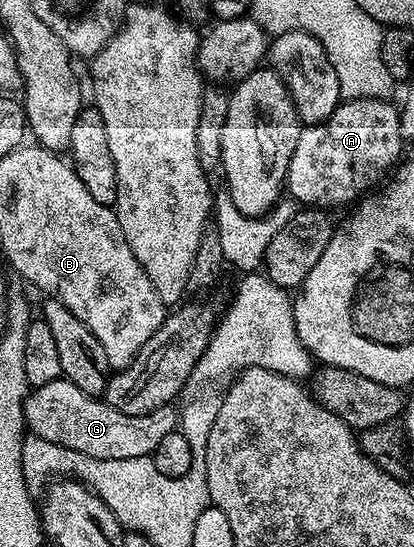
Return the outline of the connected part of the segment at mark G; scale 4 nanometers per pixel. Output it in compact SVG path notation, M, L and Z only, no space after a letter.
M63 377L50 381L50 385L35 388L24 403L24 422L31 434L42 437L46 441L54 441L54 445L62 445L66 449L74 449L78 453L86 453L86 457L94 457L102 461L122 461L125 457L142 457L147 460L154 449L158 449L162 437L166 433L177 430L178 411L175 406L159 407L145 415L131 415L114 409L104 402L103 398L87 395L68 379Z

